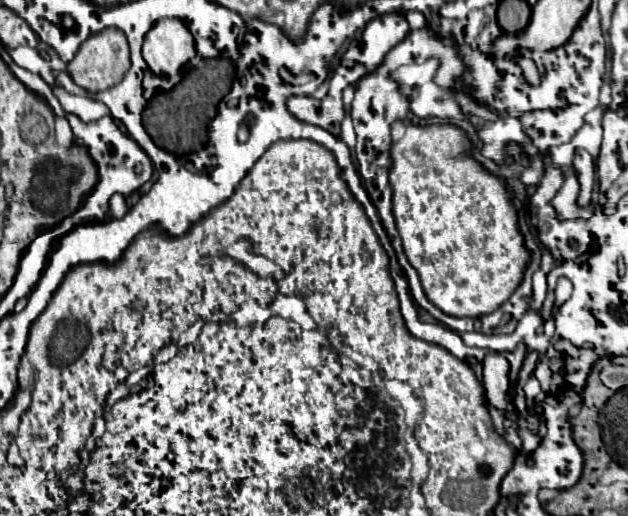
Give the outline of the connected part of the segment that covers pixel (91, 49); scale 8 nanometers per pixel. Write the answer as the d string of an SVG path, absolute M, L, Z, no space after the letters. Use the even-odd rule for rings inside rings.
M104 28L102 32L88 38L76 52L74 60L68 62L68 74L72 80L88 92L102 92L112 88L122 80L126 70L130 68L130 50L122 30L118 28Z

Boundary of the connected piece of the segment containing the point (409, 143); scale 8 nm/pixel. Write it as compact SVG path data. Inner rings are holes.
M406 124L406 138L394 142L394 148L392 148L392 160L394 160L394 164L390 168L390 184L392 184L392 192L394 192L392 210L394 210L394 218L396 218L396 228L398 228L398 234L402 238L402 246L404 246L406 258L416 268L416 272L420 276L420 282L422 282L426 298L436 308L440 308L444 314L448 314L448 316L478 318L478 316L484 316L484 314L490 314L490 312L498 310L498 306L502 306L502 302L506 302L510 298L510 294L518 288L518 284L522 282L522 276L524 276L524 268L526 268L526 264L530 260L530 252L526 250L524 238L518 232L518 226L516 226L516 220L518 220L516 208L510 202L510 194L506 192L504 182L500 178L492 176L490 172L486 172L468 154L468 148L470 148L470 140L466 138L466 134L462 130L450 126L450 124L446 124L446 126L434 124L434 126L428 126L428 128L416 126L416 124Z

